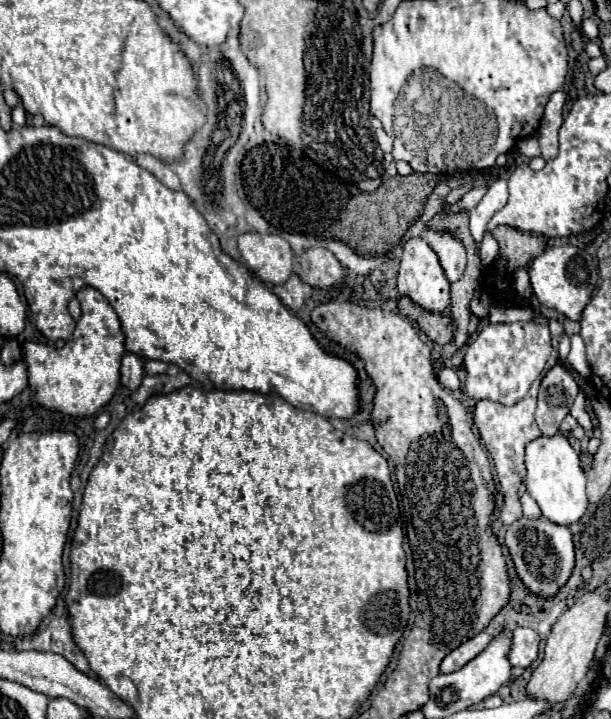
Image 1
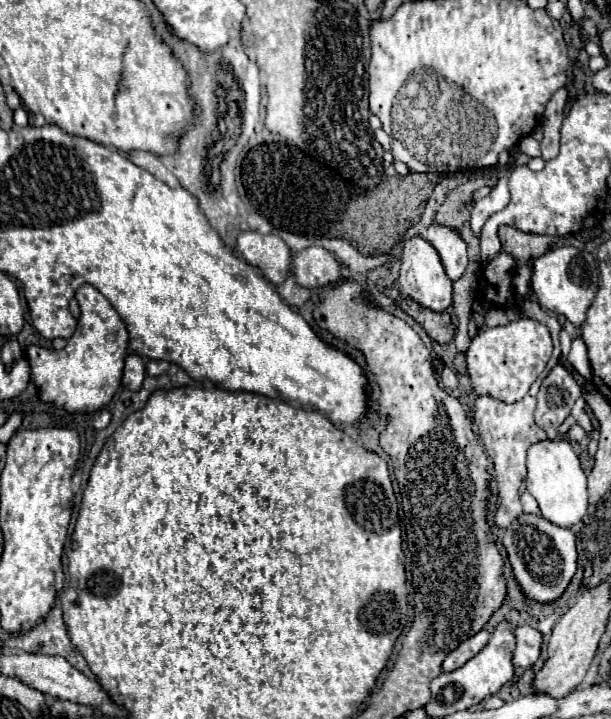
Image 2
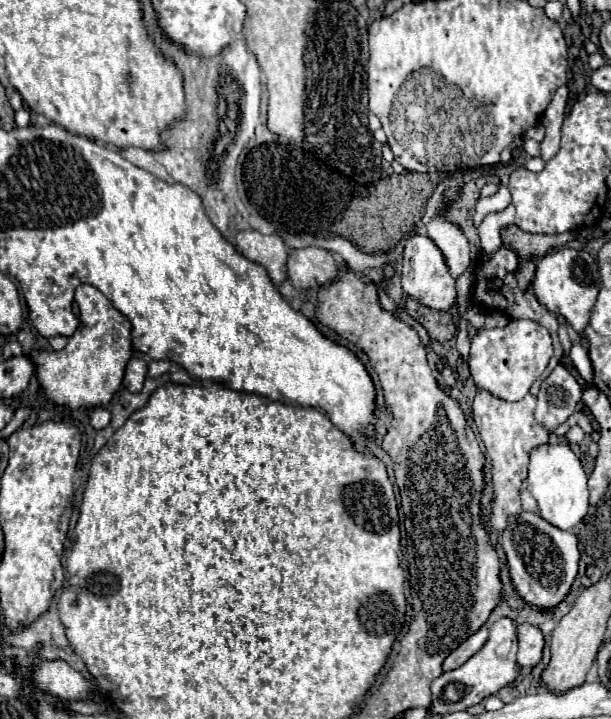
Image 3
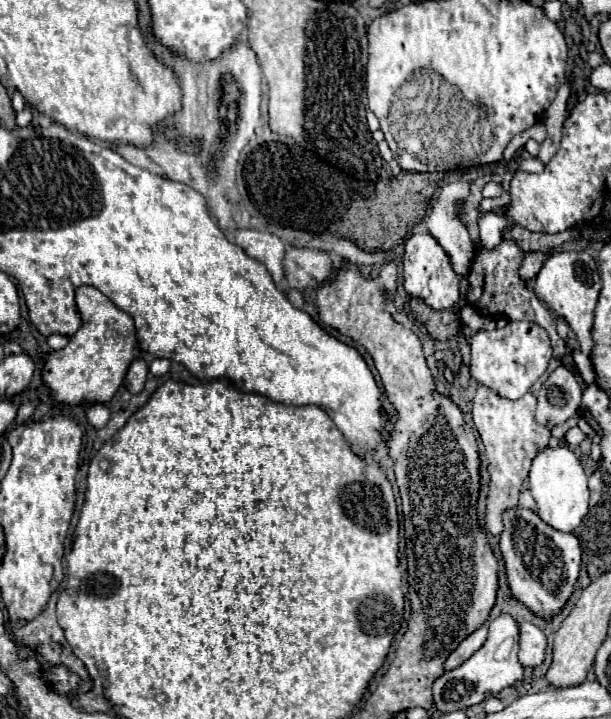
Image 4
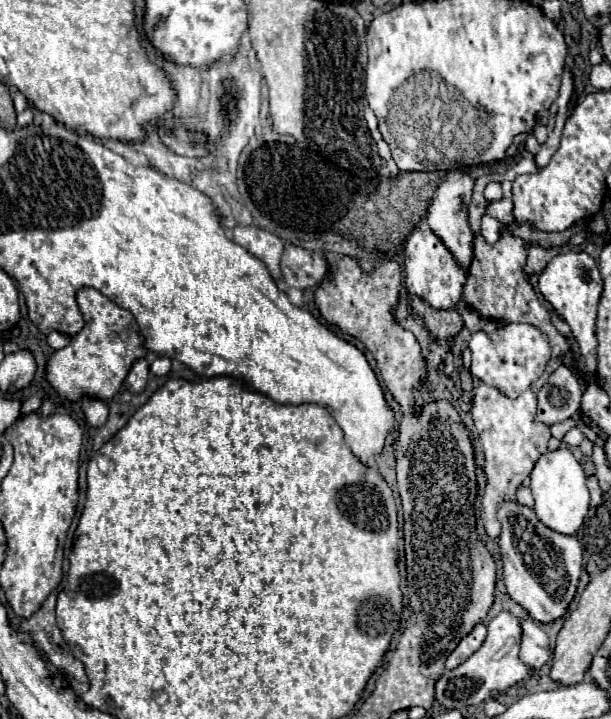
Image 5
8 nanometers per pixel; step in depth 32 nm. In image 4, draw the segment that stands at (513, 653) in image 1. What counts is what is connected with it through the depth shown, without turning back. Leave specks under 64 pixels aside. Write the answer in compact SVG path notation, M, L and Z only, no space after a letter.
M524 622L520 624L520 664L526 668L536 668L544 662L546 658L546 636L544 632L534 626L532 622Z

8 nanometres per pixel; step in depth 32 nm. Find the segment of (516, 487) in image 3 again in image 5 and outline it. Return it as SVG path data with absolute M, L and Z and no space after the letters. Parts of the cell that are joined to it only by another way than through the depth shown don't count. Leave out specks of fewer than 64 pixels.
M480 384L476 388L474 404L472 404L472 420L476 426L478 440L484 452L484 474L486 486L482 494L482 526L488 538L498 538L500 522L496 520L496 506L504 500L516 500L514 490L530 476L536 460L546 452L550 440L550 428L542 422L536 422L536 392L526 390L518 398L510 400L498 388L488 384Z

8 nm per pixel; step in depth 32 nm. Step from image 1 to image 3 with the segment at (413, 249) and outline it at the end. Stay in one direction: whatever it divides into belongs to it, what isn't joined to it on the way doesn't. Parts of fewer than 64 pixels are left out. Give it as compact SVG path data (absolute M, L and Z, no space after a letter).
M414 234L406 240L404 258L402 258L402 288L408 296L422 302L424 306L432 310L450 310L456 304L456 280L448 272L448 264L444 260L444 254L436 244L432 244L432 238L424 234Z

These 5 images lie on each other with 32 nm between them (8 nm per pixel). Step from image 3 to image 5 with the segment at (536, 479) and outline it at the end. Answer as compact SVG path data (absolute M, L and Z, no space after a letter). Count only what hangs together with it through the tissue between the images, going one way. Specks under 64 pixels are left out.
M558 448L554 452L548 450L546 454L542 454L530 474L530 490L534 496L534 512L544 526L564 536L574 536L582 528L588 514L590 494L586 488L584 470L570 450Z

